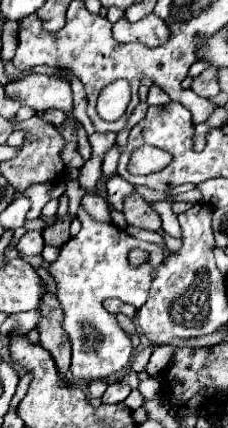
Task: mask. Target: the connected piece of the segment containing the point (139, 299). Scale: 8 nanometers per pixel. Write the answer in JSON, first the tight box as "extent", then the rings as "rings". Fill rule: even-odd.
{"extent":[49,208,165,382],"rings":[[[83,208],[77,218],[83,224],[81,232],[59,250],[59,258],[49,264],[49,274],[57,280],[57,298],[65,312],[63,328],[73,344],[71,372],[77,380],[93,382],[123,370],[133,356],[131,338],[119,328],[115,316],[103,310],[101,302],[105,298],[119,298],[139,309],[147,300],[153,272],[161,266],[165,254],[159,246],[141,242],[111,222],[95,222]],[[133,248],[141,248],[149,254],[139,266],[129,262]]]}

